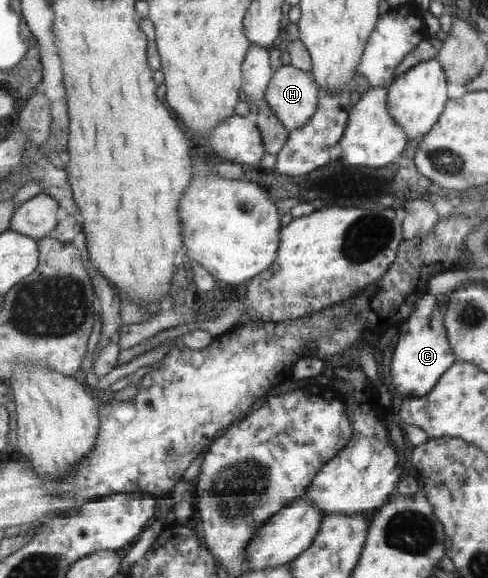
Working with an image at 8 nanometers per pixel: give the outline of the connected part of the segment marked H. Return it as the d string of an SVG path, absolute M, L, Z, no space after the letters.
M280 65L269 79L264 100L288 131L302 127L316 112L320 91L312 73Z

